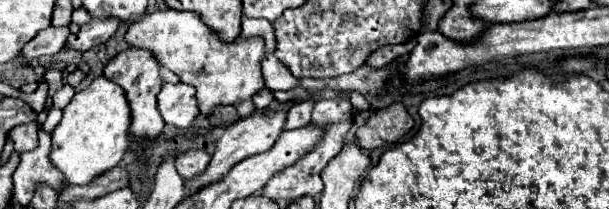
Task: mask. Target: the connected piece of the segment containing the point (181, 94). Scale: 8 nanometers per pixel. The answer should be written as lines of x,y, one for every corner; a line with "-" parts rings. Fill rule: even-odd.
163,84
159,96
159,112
165,124
177,128
193,126
197,116
197,102
195,102
195,88
185,84

